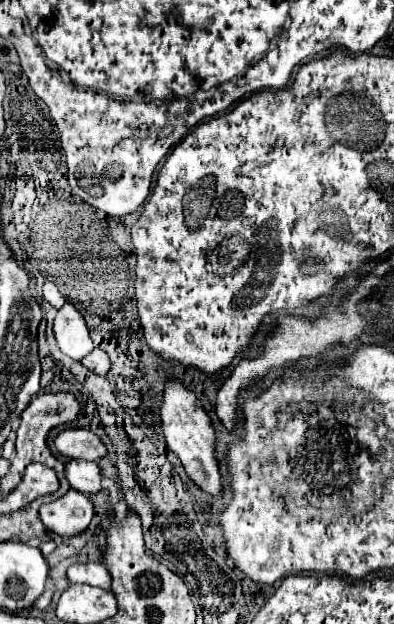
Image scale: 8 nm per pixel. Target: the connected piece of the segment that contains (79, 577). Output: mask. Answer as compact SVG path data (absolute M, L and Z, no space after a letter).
M74 563L68 567L66 575L68 575L70 585L86 583L86 585L94 585L106 591L112 585L112 577L102 563Z

